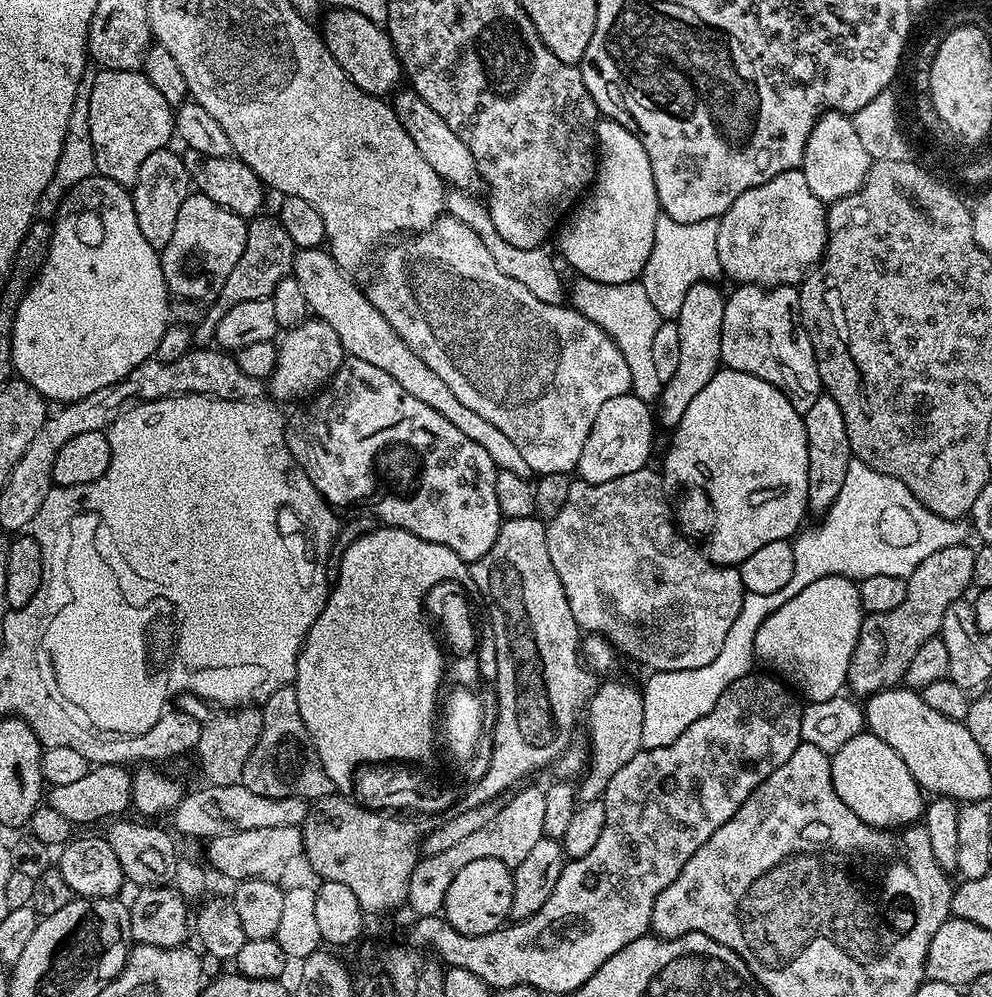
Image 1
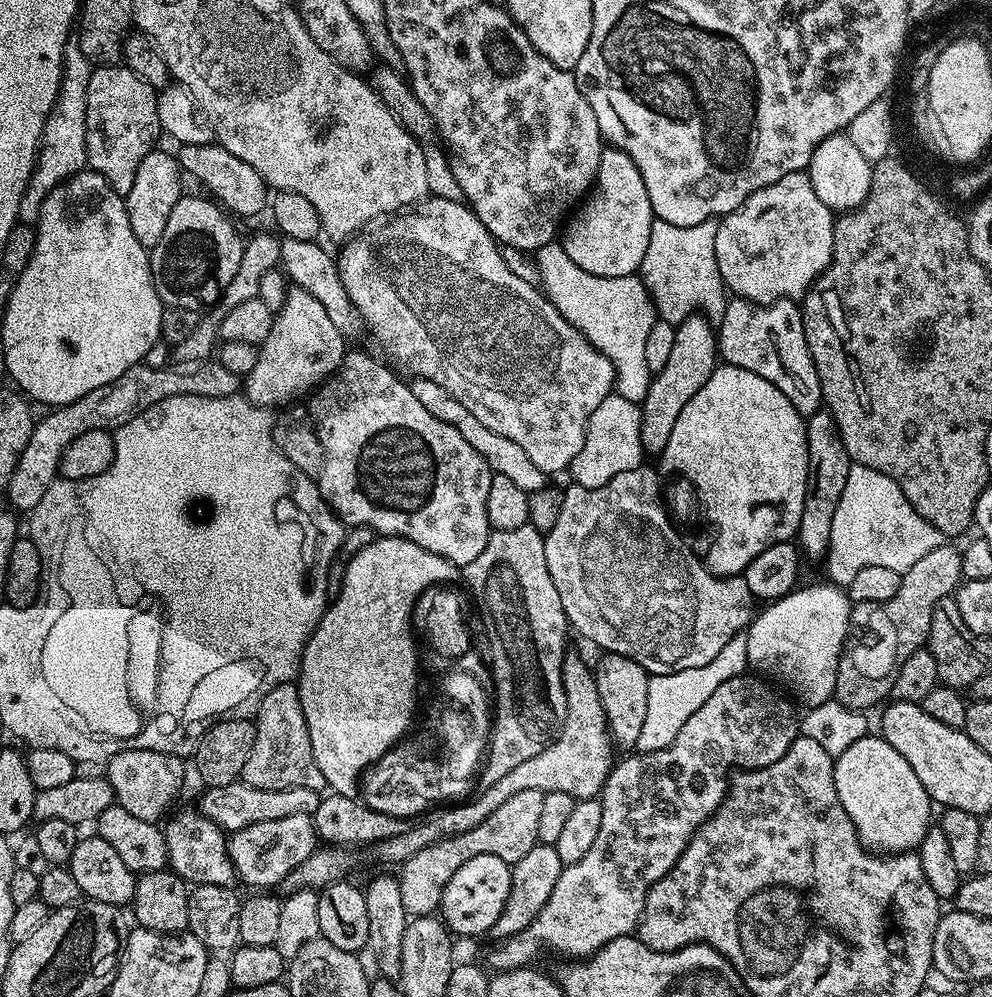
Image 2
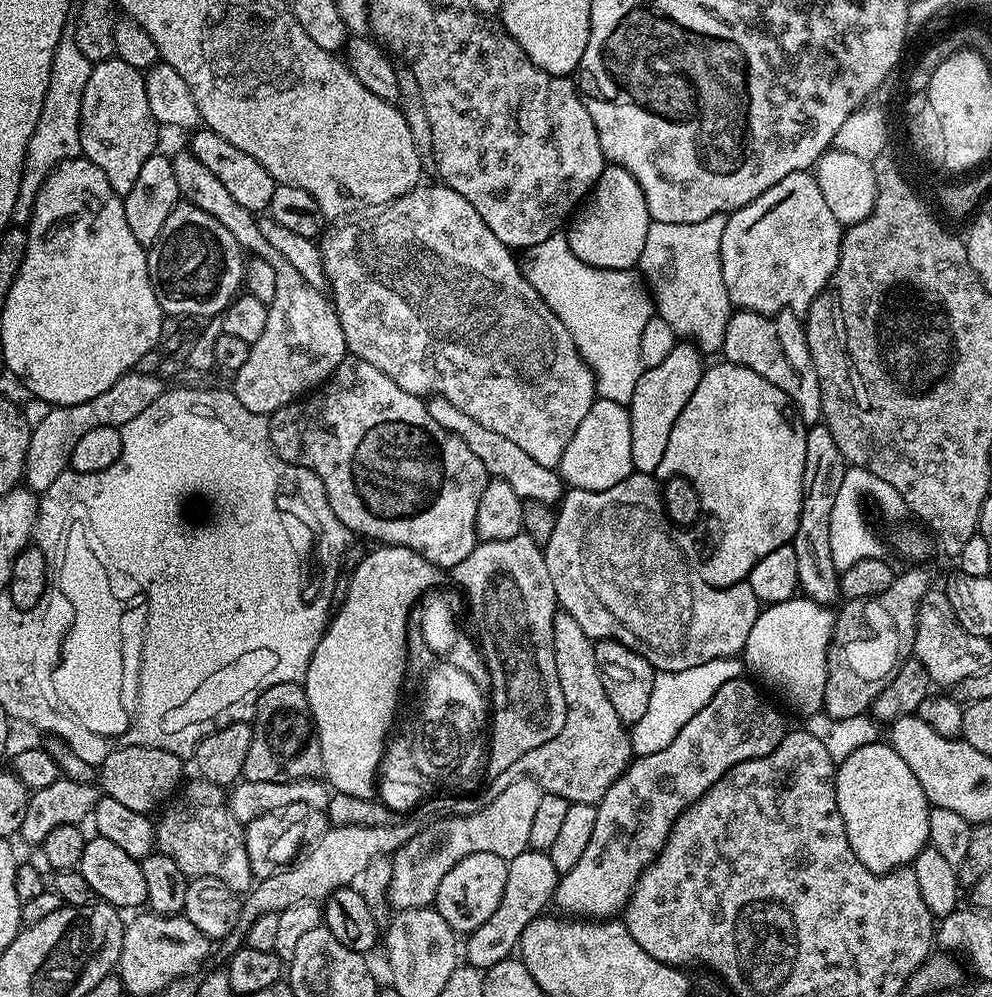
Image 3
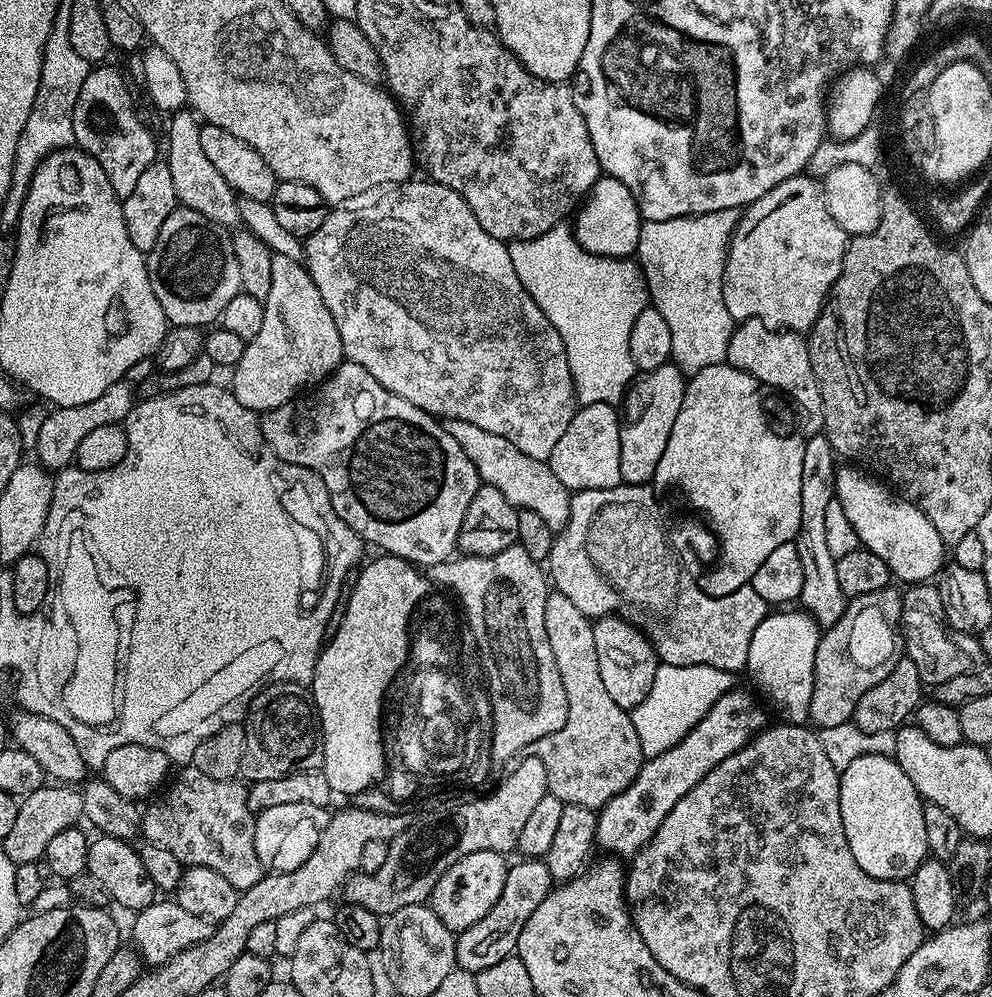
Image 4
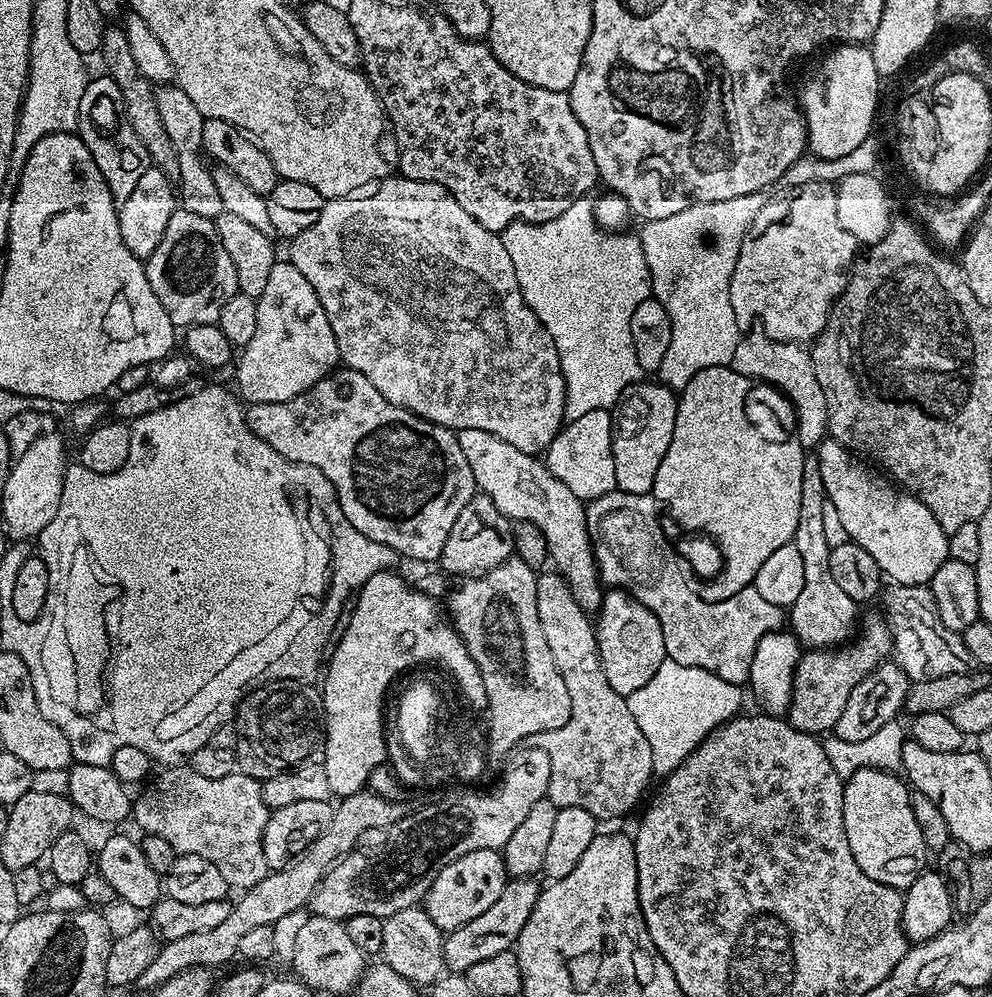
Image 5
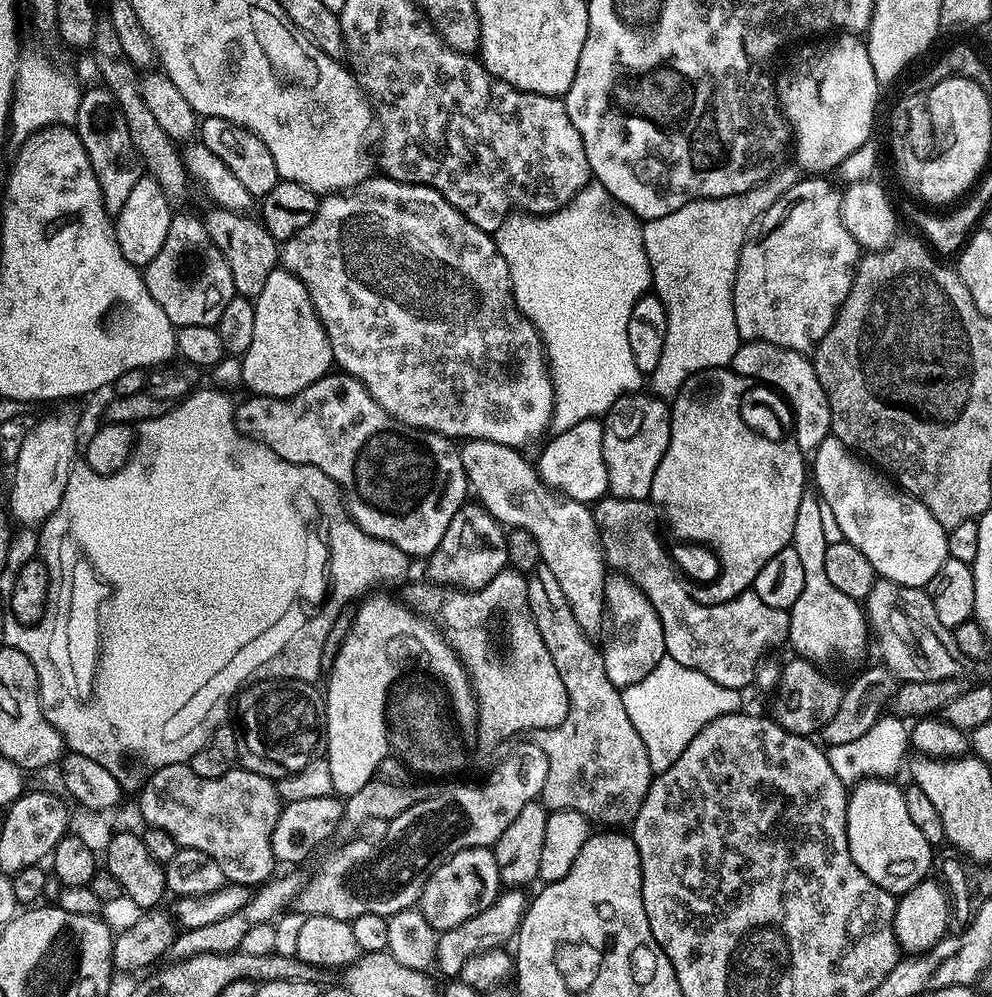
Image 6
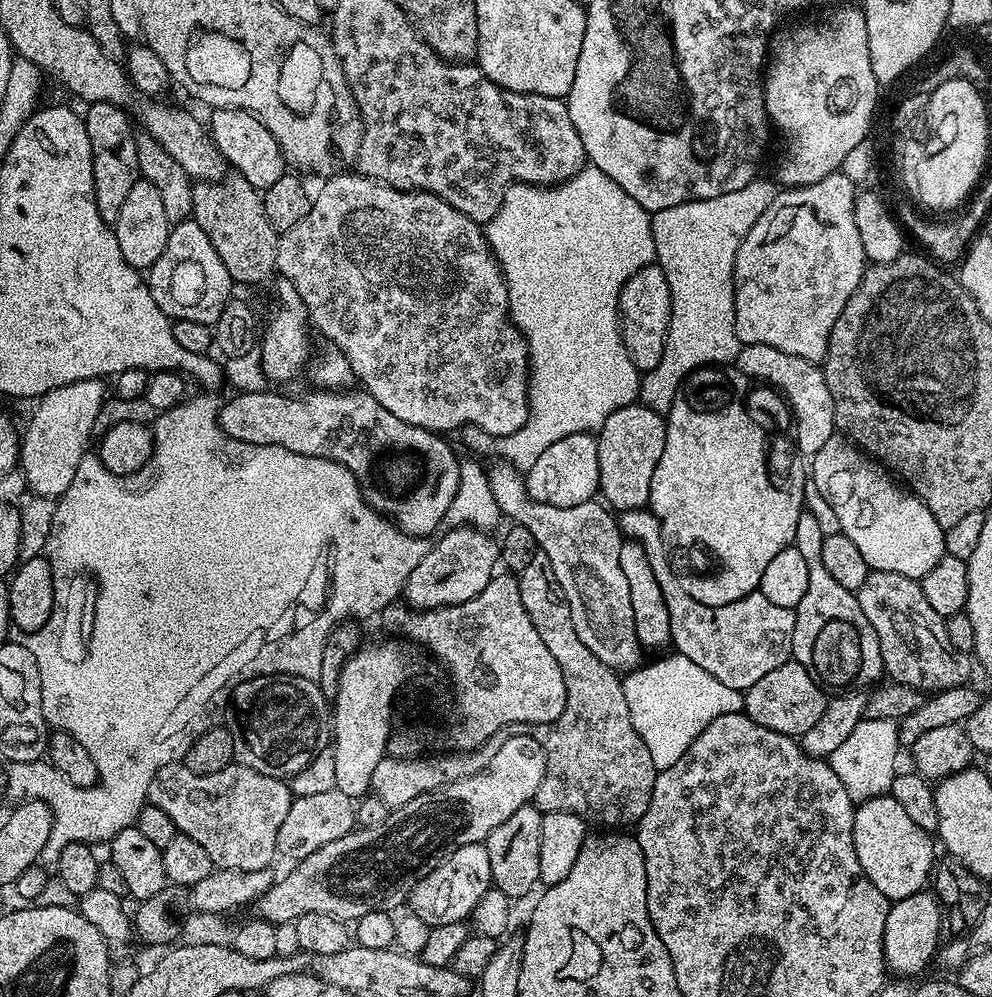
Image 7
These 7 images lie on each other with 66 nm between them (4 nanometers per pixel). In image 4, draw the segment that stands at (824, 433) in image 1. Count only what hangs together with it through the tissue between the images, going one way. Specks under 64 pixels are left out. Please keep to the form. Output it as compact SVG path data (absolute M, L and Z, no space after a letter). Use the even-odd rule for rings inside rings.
M823 434L810 436L804 440L804 453L802 454L802 522L795 538L798 558L802 562L802 594L798 601L799 607L809 613L813 620L821 629L828 628L844 613L846 599L840 586L836 571L837 556L830 554L830 546L826 546L826 506L834 498L836 486L836 469L838 467L838 457L832 451L830 442Z

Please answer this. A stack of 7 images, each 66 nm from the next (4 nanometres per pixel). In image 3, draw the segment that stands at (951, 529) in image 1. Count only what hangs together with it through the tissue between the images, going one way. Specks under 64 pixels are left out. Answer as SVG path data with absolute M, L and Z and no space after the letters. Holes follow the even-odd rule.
M845 467L842 486L838 490L838 498L834 498L834 511L830 514L830 554L834 558L834 566L839 573L849 570L862 559L885 555L875 530L868 525L868 520L864 517L864 508L860 505L864 496L876 500L877 506L888 516L896 516L904 508L904 499L898 494L898 490L894 490L894 486L890 486L890 482L870 474L870 470ZM740 658L727 660L711 660L702 662L702 666L690 666L690 670L681 672L661 672L654 678L654 686L650 690L650 706L646 706L646 714L638 718L638 722L631 725L632 751L636 756L658 754L658 750L666 750L670 742L718 694L718 689L726 686L726 682L737 679L745 671L744 661Z

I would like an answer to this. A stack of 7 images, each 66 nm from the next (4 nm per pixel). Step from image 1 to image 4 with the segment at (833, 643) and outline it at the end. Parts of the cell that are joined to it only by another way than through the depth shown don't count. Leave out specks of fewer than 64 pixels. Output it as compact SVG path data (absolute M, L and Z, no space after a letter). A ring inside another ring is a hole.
M792 610L773 611L761 622L758 630L754 630L754 638L750 638L746 672L752 675L756 683L755 691L780 711L781 721L807 725L814 690L814 654L822 632L809 613L803 610L788 611Z

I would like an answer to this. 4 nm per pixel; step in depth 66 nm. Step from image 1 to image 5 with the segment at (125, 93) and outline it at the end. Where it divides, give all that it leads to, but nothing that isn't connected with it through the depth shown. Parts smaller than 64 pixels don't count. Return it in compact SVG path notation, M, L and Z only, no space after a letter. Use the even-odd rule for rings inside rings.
M100 74L97 80L96 77L89 79L82 94L82 102L78 102L78 118L74 131L86 146L86 150L90 150L94 166L102 170L102 178L110 190L112 201L117 206L126 202L142 174L146 174L150 161L146 154L146 146L138 142L138 134L134 134L126 118L122 94L107 74Z

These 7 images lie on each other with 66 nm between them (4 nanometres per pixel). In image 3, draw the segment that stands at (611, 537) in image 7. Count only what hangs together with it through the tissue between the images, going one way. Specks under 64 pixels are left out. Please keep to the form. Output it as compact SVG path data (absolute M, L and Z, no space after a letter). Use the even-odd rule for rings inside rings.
M433 396L427 401L427 406L430 410L430 418L434 418L434 422L442 426L442 430L455 432L458 438L462 438L462 442L466 442L466 446L470 446L470 450L478 454L482 466L486 466L489 477L507 482L521 500L541 500L543 504L555 505L563 497L566 485L557 469L547 468L541 466L539 462L534 462L534 458L530 458L530 454L526 454L526 450L521 450L515 442L510 442L510 438L497 434L495 430L486 430L482 422L474 422L470 414L458 410L452 402L446 402L446 398Z

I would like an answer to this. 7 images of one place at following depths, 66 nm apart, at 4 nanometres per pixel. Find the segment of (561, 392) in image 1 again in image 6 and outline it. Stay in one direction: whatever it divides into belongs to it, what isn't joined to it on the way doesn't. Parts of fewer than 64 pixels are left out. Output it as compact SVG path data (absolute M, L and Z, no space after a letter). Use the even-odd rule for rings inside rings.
M383 174L373 175L351 190L328 194L320 200L314 218L298 234L283 241L278 252L282 268L292 272L304 284L309 292L310 302L316 311L320 324L324 327L333 348L333 358L343 371L352 376L396 420L412 428L425 428L439 436L449 438L467 438L469 440L489 440L505 444L511 448L523 449L524 444L536 439L544 430L549 429L552 421L552 377L548 374L548 362L544 355L544 343L536 332L536 327L518 310L512 293L510 270L506 258L498 250L495 239L489 233L478 230L438 190L421 184L403 184L389 180Z

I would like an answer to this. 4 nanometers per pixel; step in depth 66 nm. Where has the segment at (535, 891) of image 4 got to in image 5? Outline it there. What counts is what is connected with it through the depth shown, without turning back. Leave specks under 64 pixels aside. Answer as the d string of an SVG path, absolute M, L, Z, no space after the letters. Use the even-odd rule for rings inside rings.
M512 878L505 883L502 894L490 910L478 914L466 926L458 926L444 937L444 967L452 974L467 974L470 966L482 962L485 958L494 958L494 954L509 951L522 934L522 926L526 926L526 918L534 910L534 902L538 902L541 885L532 878Z

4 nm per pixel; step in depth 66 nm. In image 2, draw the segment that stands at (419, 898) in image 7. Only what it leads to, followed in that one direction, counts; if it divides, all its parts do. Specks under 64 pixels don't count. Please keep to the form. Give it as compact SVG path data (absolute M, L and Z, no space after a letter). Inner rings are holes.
M478 854L478 858L470 858L466 866L458 866L454 878L446 882L446 890L442 894L438 909L448 931L457 937L491 933L494 922L498 922L498 914L502 914L506 906L511 877L510 865L494 854Z

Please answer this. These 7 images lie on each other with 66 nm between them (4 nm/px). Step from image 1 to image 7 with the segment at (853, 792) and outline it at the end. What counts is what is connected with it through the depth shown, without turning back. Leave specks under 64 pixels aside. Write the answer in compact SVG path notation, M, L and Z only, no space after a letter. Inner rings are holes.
M891 794L865 800L856 808L854 850L858 854L858 862L866 878L870 878L870 882L874 882L890 902L921 891L927 880L929 883L934 872L932 840L929 833L914 826L913 820L903 812L902 806L898 806L898 802L894 802Z

